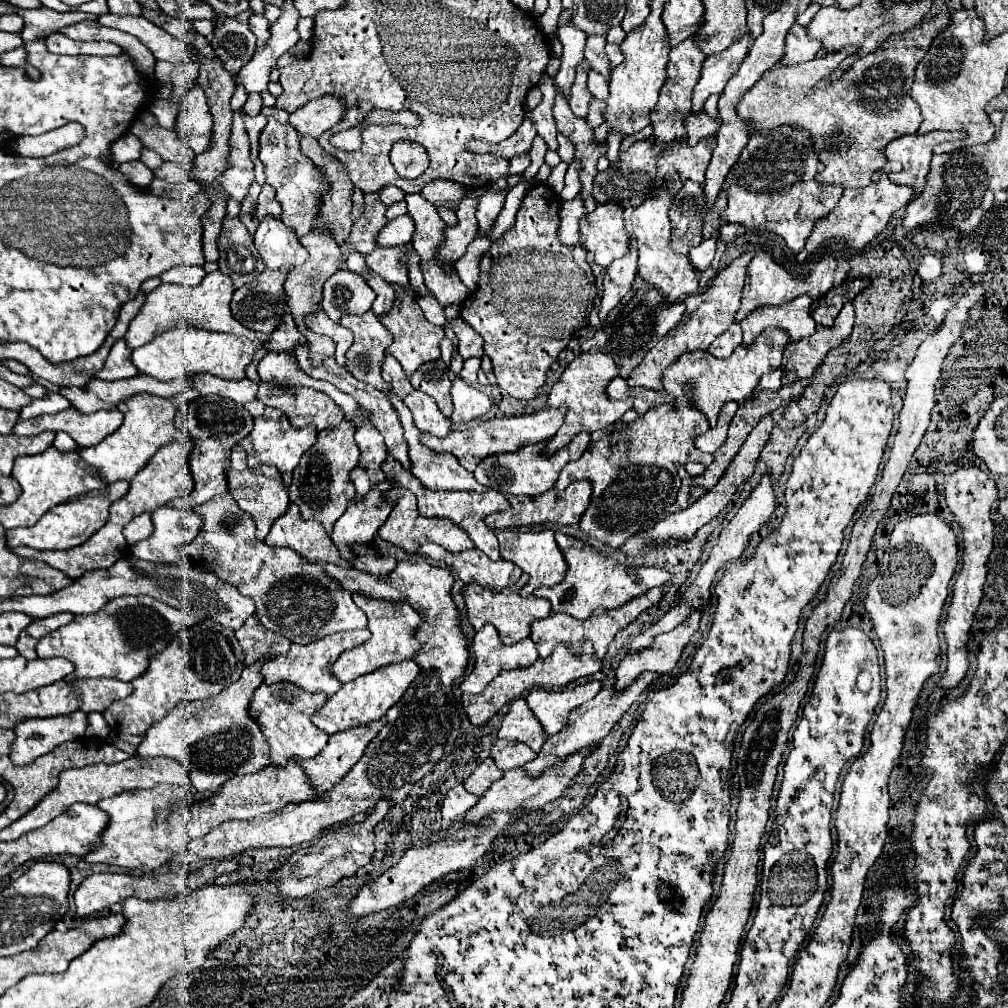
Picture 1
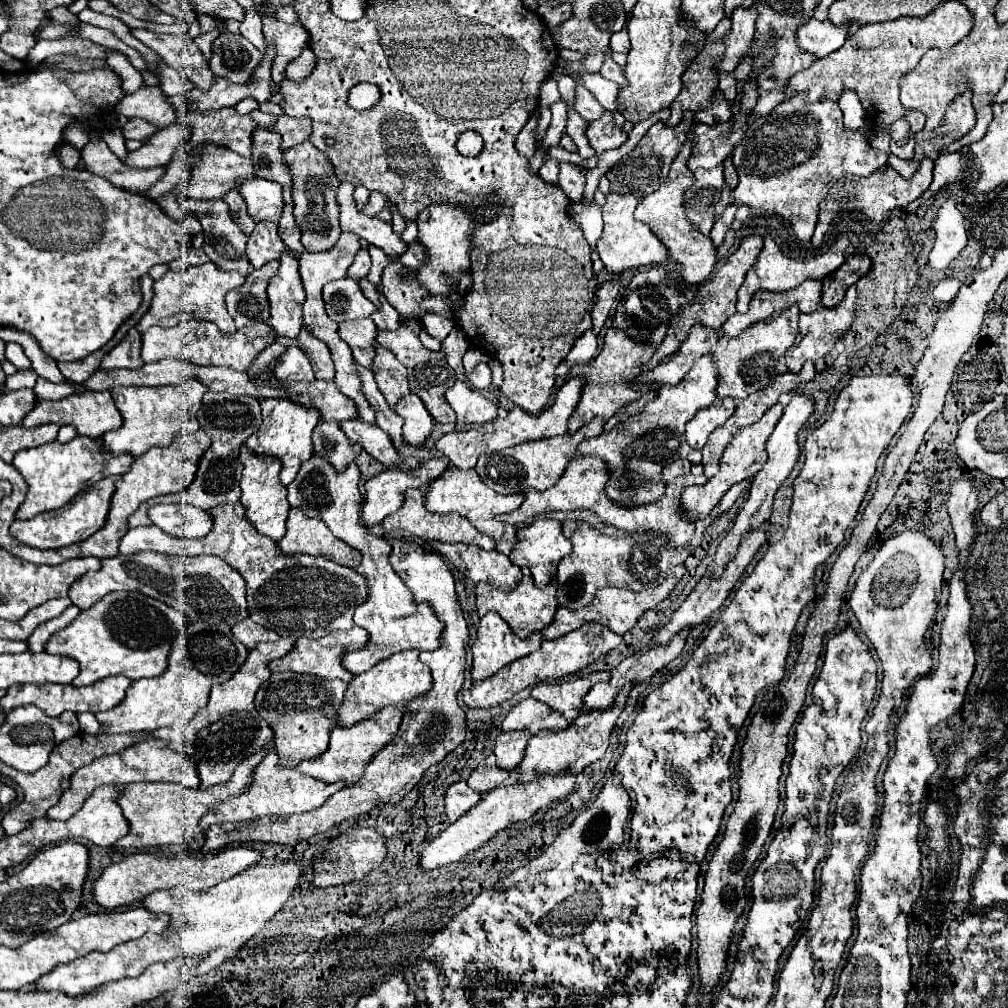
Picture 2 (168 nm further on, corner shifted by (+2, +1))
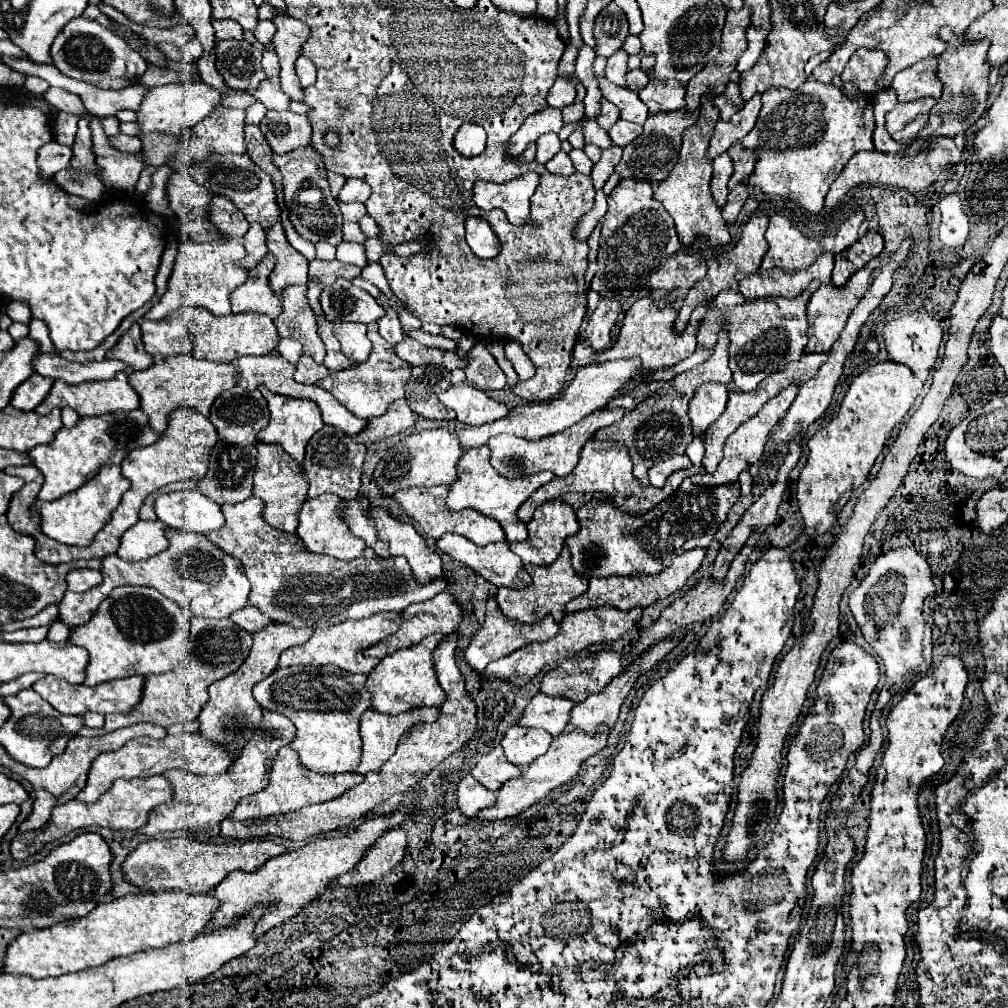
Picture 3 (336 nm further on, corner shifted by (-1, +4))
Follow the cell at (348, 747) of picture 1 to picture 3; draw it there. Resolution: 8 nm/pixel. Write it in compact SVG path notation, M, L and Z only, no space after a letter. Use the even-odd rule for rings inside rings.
M415 707L407 713L385 715L375 709L369 709L361 715L361 739L363 755L359 771L365 775L373 769L379 769L393 753L399 743L399 737L417 723L435 723L439 719L439 707Z

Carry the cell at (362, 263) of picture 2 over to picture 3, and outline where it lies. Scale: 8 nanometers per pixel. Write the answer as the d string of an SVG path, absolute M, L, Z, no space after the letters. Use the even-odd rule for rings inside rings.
M315 259L309 263L309 281L317 281L323 287L329 287L331 283L337 281L337 277L343 279L355 279L361 273L361 267L355 265L341 265L337 259L335 261L321 261Z

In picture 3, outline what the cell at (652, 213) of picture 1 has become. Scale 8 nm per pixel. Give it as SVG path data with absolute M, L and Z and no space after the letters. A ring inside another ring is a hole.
M705 95L701 99L701 113L695 121L695 125L687 127L687 131L683 133L683 147L679 151L679 159L677 165L671 169L671 173L667 175L667 179L663 179L657 187L655 187L655 199L663 203L663 207L669 211L669 215L675 221L679 239L683 245L691 247L695 245L695 241L703 235L707 235L709 245L713 249L723 247L731 241L729 231L727 231L727 223L721 217L721 209L715 203L713 195L711 195L711 175L713 175L713 167L711 161L707 159L707 147L709 147L709 139L715 131L715 123L719 121L719 113L713 105L713 97L715 95Z

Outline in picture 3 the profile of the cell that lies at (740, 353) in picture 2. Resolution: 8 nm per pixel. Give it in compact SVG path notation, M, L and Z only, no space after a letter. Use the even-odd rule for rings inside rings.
M811 281L797 297L763 297L745 299L735 291L721 291L715 307L711 307L699 325L697 341L703 347L713 347L719 331L727 331L731 339L731 371L733 383L739 391L753 391L771 371L783 369L789 361L799 359L809 341L807 337L807 301L821 281Z

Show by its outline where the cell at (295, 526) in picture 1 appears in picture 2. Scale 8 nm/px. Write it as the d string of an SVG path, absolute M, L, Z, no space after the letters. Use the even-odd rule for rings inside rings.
M290 508L286 534L278 540L282 552L302 552L312 556L324 556L336 564L356 568L360 564L360 552L340 542L324 522L308 518L300 508Z

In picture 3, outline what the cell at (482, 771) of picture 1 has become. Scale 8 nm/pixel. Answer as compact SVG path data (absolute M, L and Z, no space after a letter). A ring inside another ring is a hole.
M499 745L477 761L477 765L471 769L471 775L489 791L499 791L505 781L521 775L521 769L513 763L507 763L503 747Z

